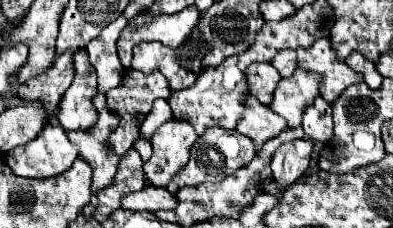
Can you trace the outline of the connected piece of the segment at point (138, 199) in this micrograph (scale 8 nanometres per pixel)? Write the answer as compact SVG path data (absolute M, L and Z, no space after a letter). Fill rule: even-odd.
M145 187L141 193L129 193L123 197L121 207L129 211L159 211L171 209L175 205L175 197L163 187Z

